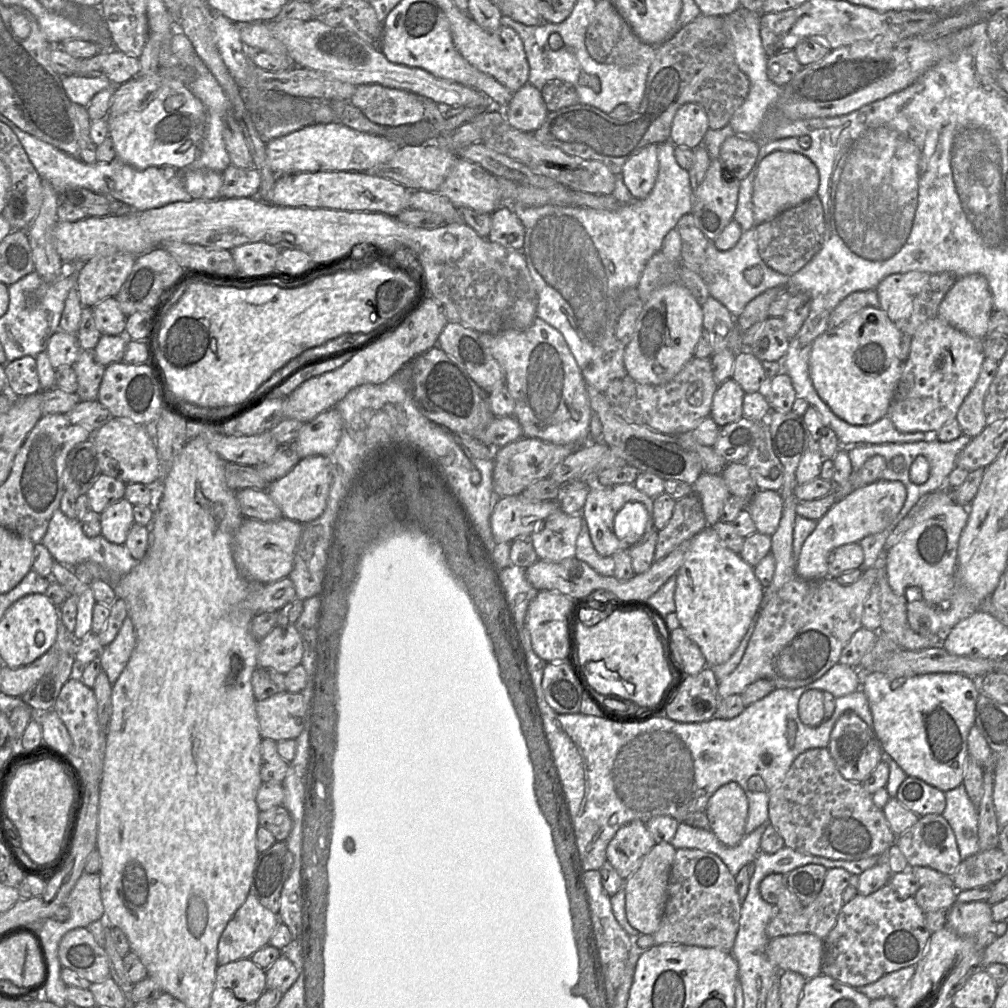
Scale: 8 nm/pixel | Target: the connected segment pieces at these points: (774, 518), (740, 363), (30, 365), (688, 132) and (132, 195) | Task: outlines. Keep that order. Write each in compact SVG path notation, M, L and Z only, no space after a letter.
M758 489L744 510L750 513L757 532L771 536L782 516L782 499L776 491Z
M749 350L736 354L732 379L745 393L764 391L767 387L762 363Z
M25 356L16 359L7 363L4 370L11 395L28 396L42 390L35 357Z
M694 102L685 103L674 116L670 141L675 146L695 149L702 144L708 129L708 117L703 106Z
M117 157L111 162L107 163L109 166L122 165L122 176L119 176L118 182L113 179L108 180L108 186L110 188L110 199L116 200L130 206L136 211L146 211L154 208L160 208L170 203L175 202L187 202L192 198L184 187L182 171L178 171L177 175L170 180L164 178L160 172L159 167L150 166L144 170L138 170L131 165L128 165L118 159Z

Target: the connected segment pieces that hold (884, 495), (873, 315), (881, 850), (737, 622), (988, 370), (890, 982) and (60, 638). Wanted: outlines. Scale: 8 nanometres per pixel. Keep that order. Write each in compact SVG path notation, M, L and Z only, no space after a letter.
M887 480L870 483L840 499L818 520L816 528L804 541L796 561L796 576L808 581L829 577L828 565L832 552L842 545L859 543L861 539L889 528L905 500L905 486L899 481Z
M866 306L841 325L820 334L809 357L809 374L817 394L837 417L851 425L870 425L887 415L903 367L899 331L879 306Z
M828 748L808 749L795 758L781 785L770 796L768 823L783 838L784 846L831 860L886 856L897 839L883 809L874 804L861 783L843 778Z
M707 525L690 540L690 548L676 572L675 613L680 627L701 650L707 666L723 664L733 655L760 607L763 594L764 588L754 575L753 567L747 564L739 554L724 546L710 526Z
M984 359L978 379L960 405L956 419L962 434L973 438L986 426L983 410L986 392L994 379L998 369L998 362Z
M915 965L901 968L882 976L880 979L871 984L855 989L866 995L870 1000L882 997L891 997L896 999L907 982L914 975L915 968Z
M58 621L57 638L50 652L49 671L22 696L22 701L34 712L53 710L64 684L73 677L78 639L69 632L62 621Z

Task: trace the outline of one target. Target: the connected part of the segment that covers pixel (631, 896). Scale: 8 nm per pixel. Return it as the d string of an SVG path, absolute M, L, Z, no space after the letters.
M670 843L655 844L625 881L625 907L629 924L643 935L653 935L661 923L667 901L670 871L676 849Z

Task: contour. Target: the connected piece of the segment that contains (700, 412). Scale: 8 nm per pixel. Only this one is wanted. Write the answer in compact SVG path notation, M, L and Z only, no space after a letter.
M695 356L669 382L662 385L640 384L628 374L621 380L622 393L612 404L613 412L628 422L668 435L691 432L710 416L713 395L718 388L713 378L711 360Z

